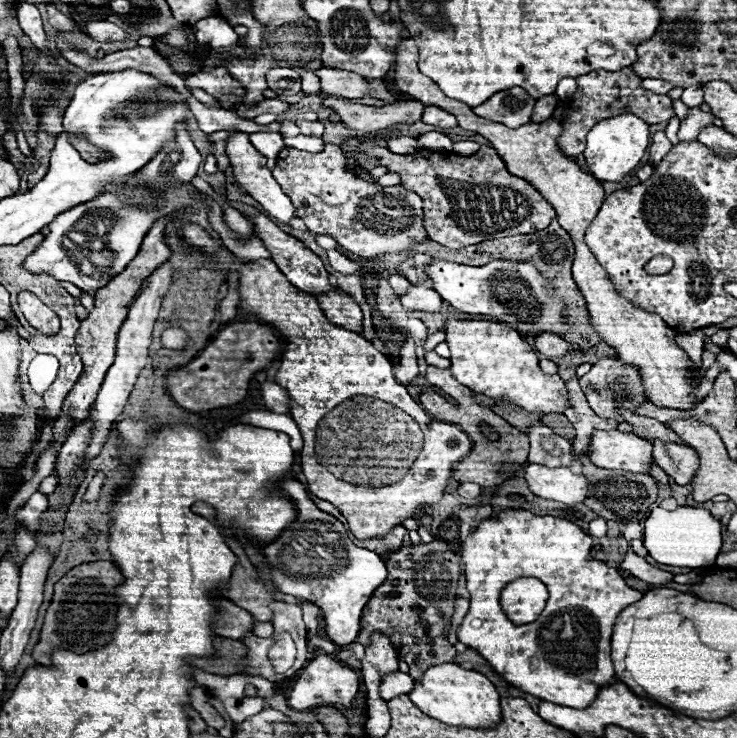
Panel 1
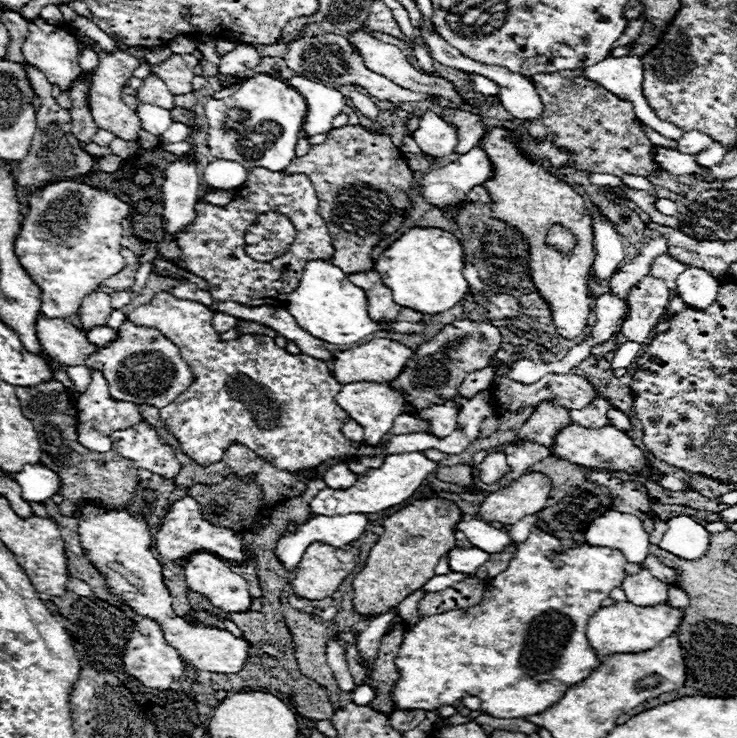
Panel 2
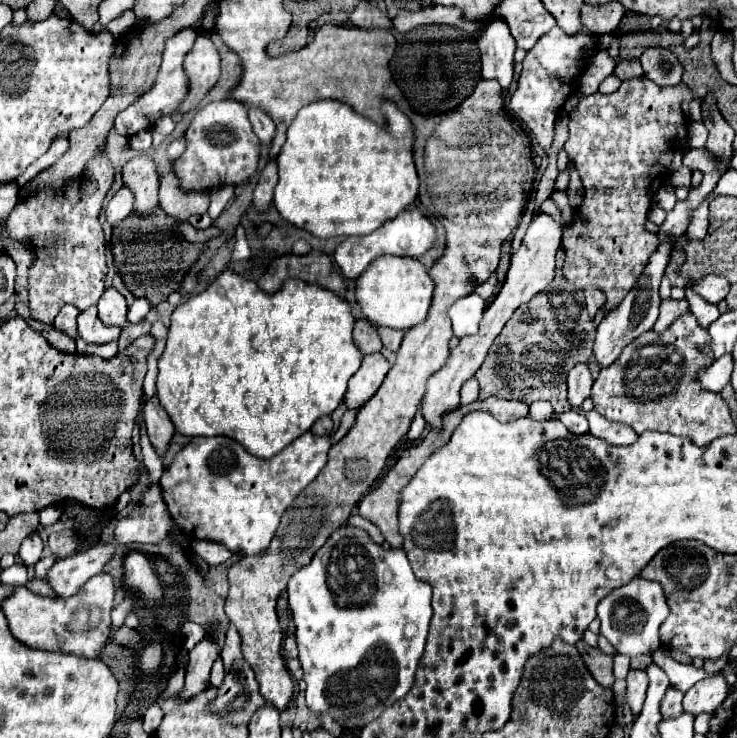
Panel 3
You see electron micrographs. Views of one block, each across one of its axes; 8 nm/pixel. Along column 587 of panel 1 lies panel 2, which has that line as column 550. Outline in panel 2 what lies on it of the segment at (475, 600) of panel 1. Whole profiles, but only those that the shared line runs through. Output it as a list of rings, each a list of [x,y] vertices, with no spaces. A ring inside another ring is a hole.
[[[532,528],[530,536],[524,542],[516,544],[516,552],[514,552],[508,568],[504,572],[500,572],[498,576],[484,582],[484,596],[482,596],[478,606],[466,608],[462,612],[444,612],[444,614],[422,618],[416,626],[412,626],[404,634],[404,640],[402,640],[398,658],[396,658],[400,680],[392,690],[392,700],[396,704],[396,710],[432,710],[432,708],[440,708],[440,706],[446,706],[446,704],[454,704],[454,702],[458,702],[466,696],[478,696],[482,700],[480,710],[484,714],[494,716],[494,718],[524,718],[524,716],[544,712],[546,708],[556,704],[568,688],[572,688],[574,684],[588,678],[600,666],[600,658],[598,658],[596,650],[590,646],[590,642],[586,638],[586,624],[592,618],[592,614],[602,608],[602,600],[608,598],[610,592],[622,584],[626,564],[628,562],[626,562],[624,554],[614,550],[614,548],[602,548],[602,546],[588,546],[586,544],[586,546],[562,550],[562,544],[560,544],[558,538],[554,538],[552,534],[548,534],[544,530]]]

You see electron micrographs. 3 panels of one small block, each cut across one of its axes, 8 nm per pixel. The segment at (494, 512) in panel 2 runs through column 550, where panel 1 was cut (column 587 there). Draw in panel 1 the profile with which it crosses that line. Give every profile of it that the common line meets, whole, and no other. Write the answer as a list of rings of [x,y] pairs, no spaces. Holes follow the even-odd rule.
[[[528,462],[522,476],[536,496],[568,506],[584,502],[588,492],[586,478],[582,474],[572,474],[570,468],[546,468]]]

